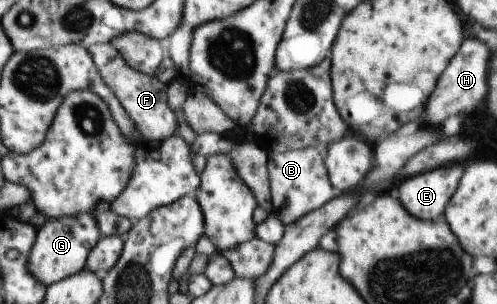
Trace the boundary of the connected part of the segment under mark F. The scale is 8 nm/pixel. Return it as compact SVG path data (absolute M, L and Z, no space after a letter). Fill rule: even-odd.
M110 43L94 44L88 48L88 52L92 55L102 80L114 92L124 110L132 118L143 142L157 143L178 134L177 112L172 111L168 106L168 85L162 83L156 76L149 77L147 74L132 70Z

